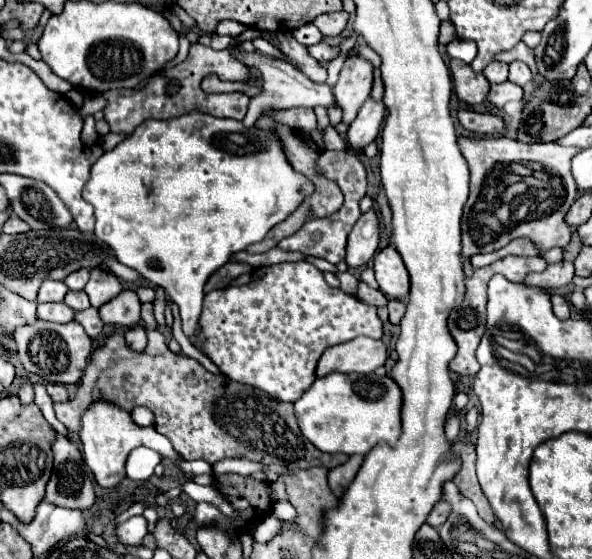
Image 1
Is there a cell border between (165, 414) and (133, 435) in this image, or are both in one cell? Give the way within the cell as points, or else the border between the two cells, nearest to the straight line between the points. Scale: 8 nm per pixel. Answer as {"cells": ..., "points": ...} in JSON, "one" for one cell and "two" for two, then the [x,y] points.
{"cells":"two","points":[[155,428],[160,435],[164,435],[164,437],[169,439],[169,442],[179,456]]}

